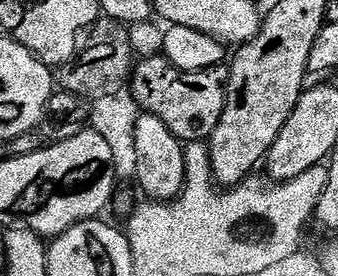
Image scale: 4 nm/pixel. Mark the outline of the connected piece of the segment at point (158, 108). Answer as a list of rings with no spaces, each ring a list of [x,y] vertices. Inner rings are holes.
[[[147,57],[134,68],[129,90],[134,95],[140,112],[157,117],[169,125],[171,132],[184,144],[202,143],[210,140],[223,117],[227,104],[228,72],[179,71],[168,59]]]

